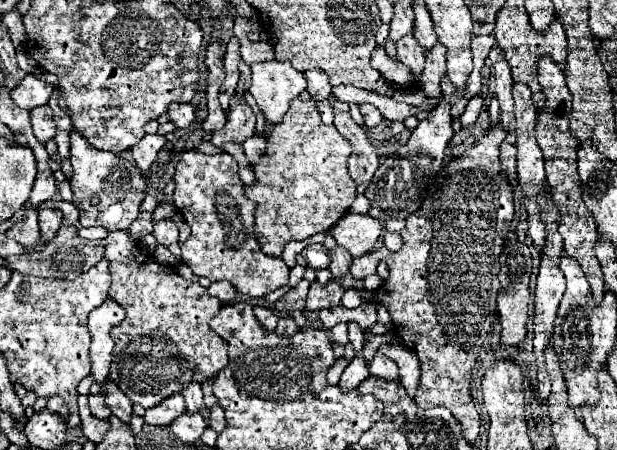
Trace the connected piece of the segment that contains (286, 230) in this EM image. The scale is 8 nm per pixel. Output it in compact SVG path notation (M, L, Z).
M295 98L289 104L287 116L275 128L271 128L267 136L267 150L261 156L261 160L253 166L255 172L255 184L245 186L245 196L253 200L255 204L255 238L259 242L261 252L267 256L281 256L283 248L291 240L305 240L313 234L329 232L339 218L343 218L355 196L357 186L353 184L349 172L347 172L347 158L351 154L351 144L347 138L343 138L335 126L323 126L319 112L315 108L315 100L299 100Z

